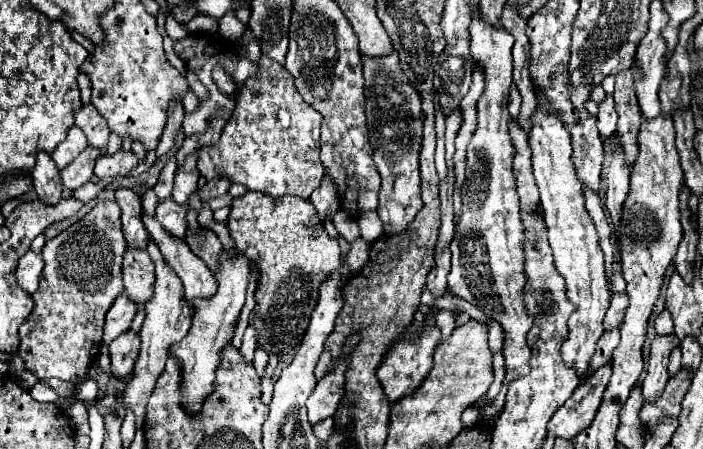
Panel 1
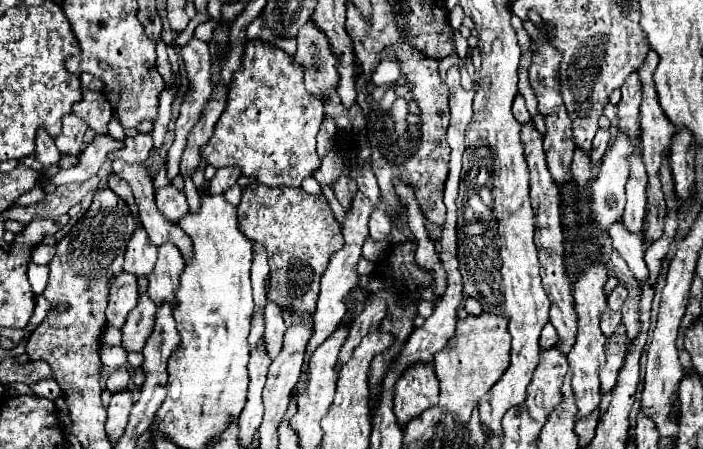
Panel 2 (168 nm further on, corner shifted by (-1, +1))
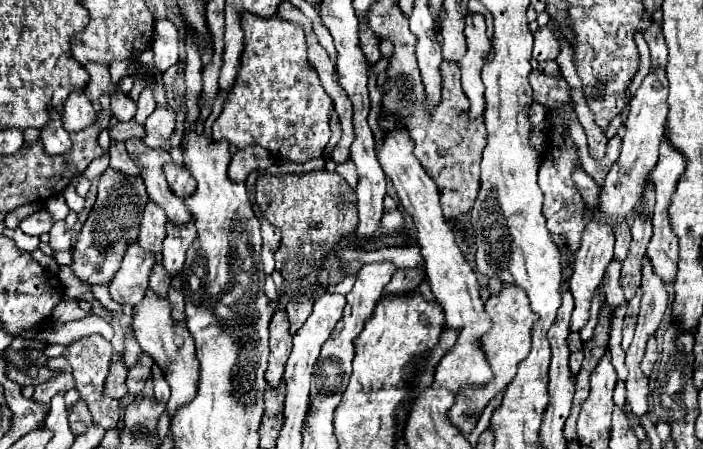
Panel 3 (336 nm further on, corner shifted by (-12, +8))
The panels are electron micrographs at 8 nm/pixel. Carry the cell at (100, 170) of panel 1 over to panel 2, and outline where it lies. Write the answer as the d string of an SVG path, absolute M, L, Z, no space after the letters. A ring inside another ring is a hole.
M137 134L135 138L125 138L125 148L111 152L109 160L125 160L125 162L145 162L149 158L149 152L153 148L151 134Z

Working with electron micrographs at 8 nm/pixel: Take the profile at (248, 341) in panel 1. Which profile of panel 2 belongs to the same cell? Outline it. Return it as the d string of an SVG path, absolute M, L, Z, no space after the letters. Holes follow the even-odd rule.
M253 244L253 266L251 266L251 282L253 282L253 298L255 298L255 312L265 308L265 280L269 274L267 252L263 246Z

